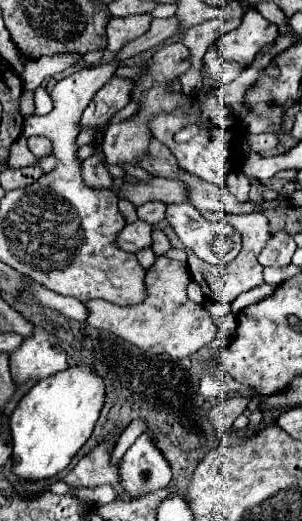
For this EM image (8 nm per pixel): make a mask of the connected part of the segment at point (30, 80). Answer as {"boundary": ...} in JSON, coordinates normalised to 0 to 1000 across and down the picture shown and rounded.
{"boundary":[[[195,100],[195,104],[169,104],[169,107],[136,107],[129,115],[96,115],[89,131],[76,138],[76,192],[70,192],[70,215],[76,223],[109,219],[109,177],[169,146],[248,131],[275,119],[275,107],[262,100]]]}

